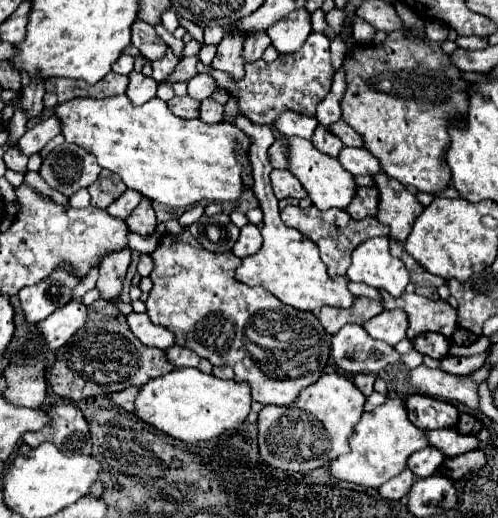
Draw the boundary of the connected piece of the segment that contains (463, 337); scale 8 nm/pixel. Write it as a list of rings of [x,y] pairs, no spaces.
[[[457,328],[457,332],[455,332],[453,338],[451,338],[451,344],[457,344],[457,346],[469,346],[469,344],[473,344],[475,340],[477,340],[475,334],[471,334],[471,332],[463,330],[463,328]]]

